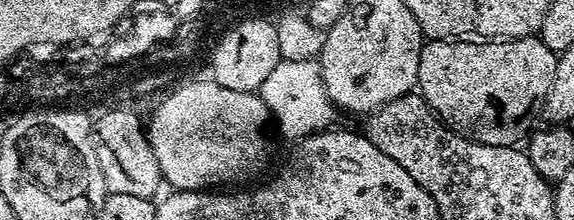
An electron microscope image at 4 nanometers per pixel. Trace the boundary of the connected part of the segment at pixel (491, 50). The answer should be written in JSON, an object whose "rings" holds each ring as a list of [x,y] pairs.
{"rings":[[[528,37],[526,39],[501,39],[498,41],[472,41],[470,38],[461,39],[427,39],[421,49],[421,61],[417,61],[417,91],[423,96],[428,105],[435,110],[435,114],[451,127],[453,130],[464,135],[467,139],[472,139],[485,145],[494,147],[509,147],[518,144],[528,134],[532,126],[531,118],[535,115],[535,110],[542,108],[547,101],[547,94],[553,85],[553,77],[557,73],[557,55],[556,52],[549,49],[549,45],[542,43],[537,37]]]}

